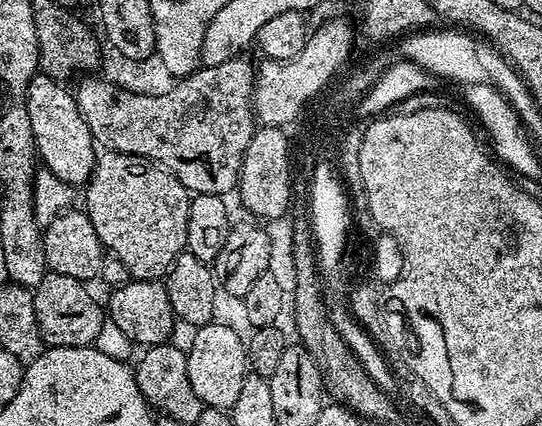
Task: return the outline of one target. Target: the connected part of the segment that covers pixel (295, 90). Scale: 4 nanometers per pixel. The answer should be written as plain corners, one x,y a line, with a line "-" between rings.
342,17
329,18
309,34
306,47
293,61
265,58
257,64
253,80
253,112
263,126
278,126
278,121
293,124
303,114
302,99
312,95
346,59
350,47
348,30
352,27
353,24

